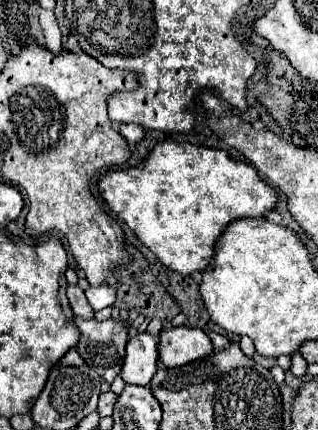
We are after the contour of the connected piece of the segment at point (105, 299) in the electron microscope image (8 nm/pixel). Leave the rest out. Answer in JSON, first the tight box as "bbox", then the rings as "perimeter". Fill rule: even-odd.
{"bbox":[86,285,116,311],"perimeter":[[[100,285],[100,287],[88,287],[86,289],[86,299],[94,311],[100,311],[104,307],[110,307],[116,299],[116,289],[110,285]]]}

